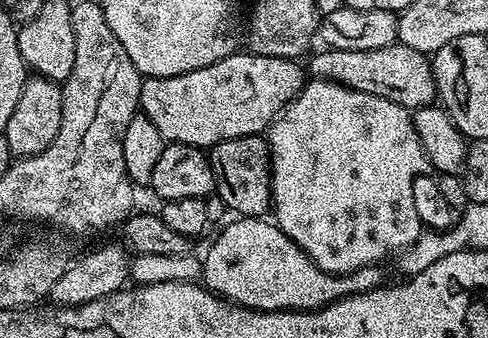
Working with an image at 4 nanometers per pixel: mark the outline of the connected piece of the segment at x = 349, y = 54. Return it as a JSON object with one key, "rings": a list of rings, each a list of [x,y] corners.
{"rings":[[[395,43],[379,50],[325,48],[320,51],[314,51],[307,63],[308,75],[317,80],[329,80],[356,92],[382,96],[407,110],[428,108],[438,99],[430,57],[419,50],[411,50],[411,46]]]}

